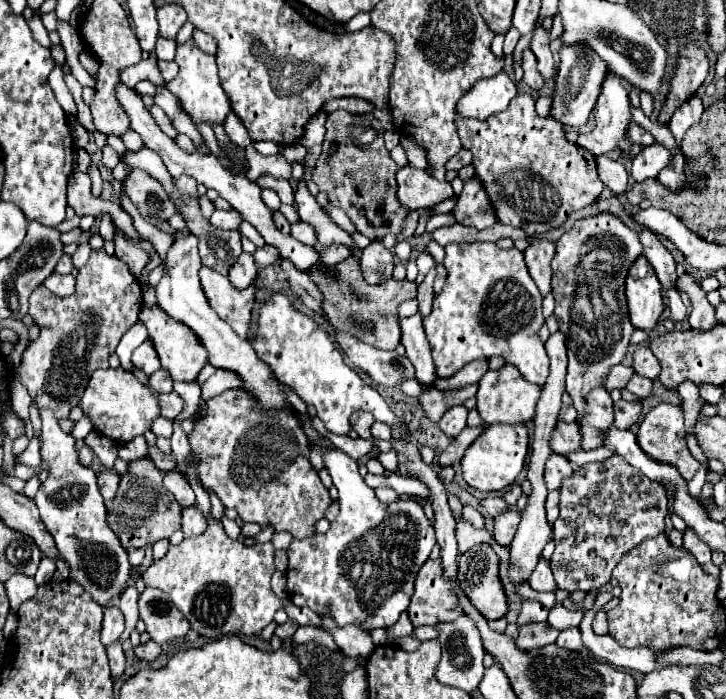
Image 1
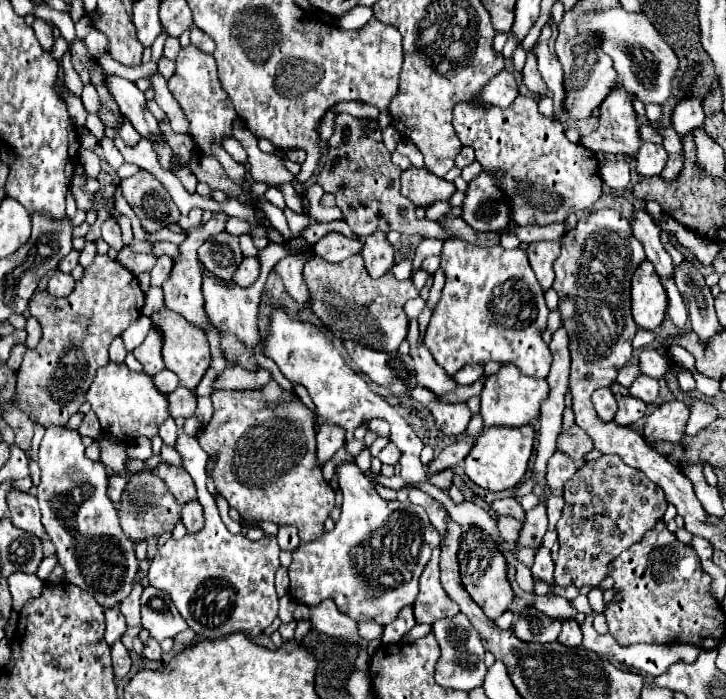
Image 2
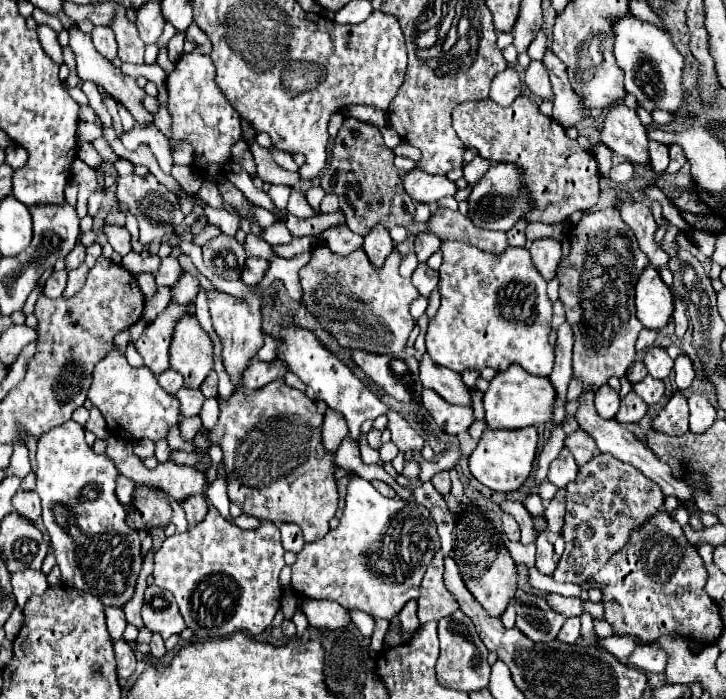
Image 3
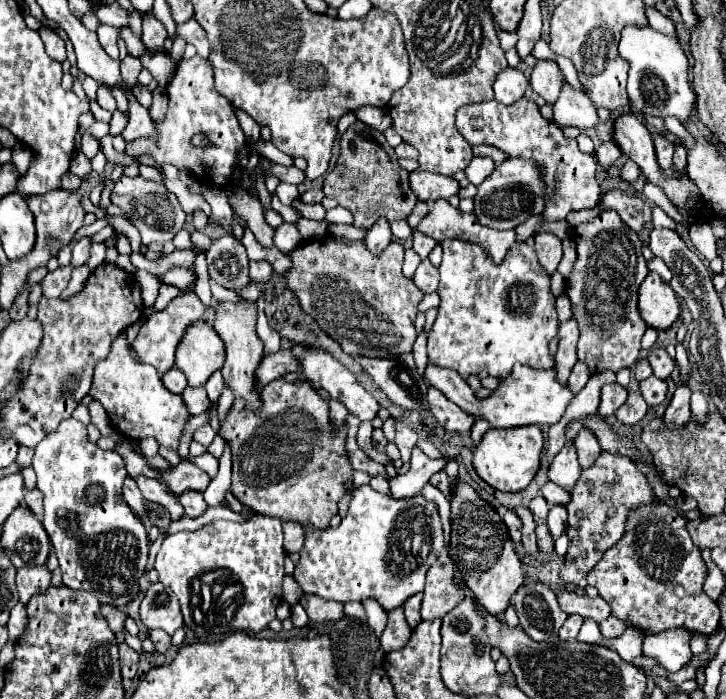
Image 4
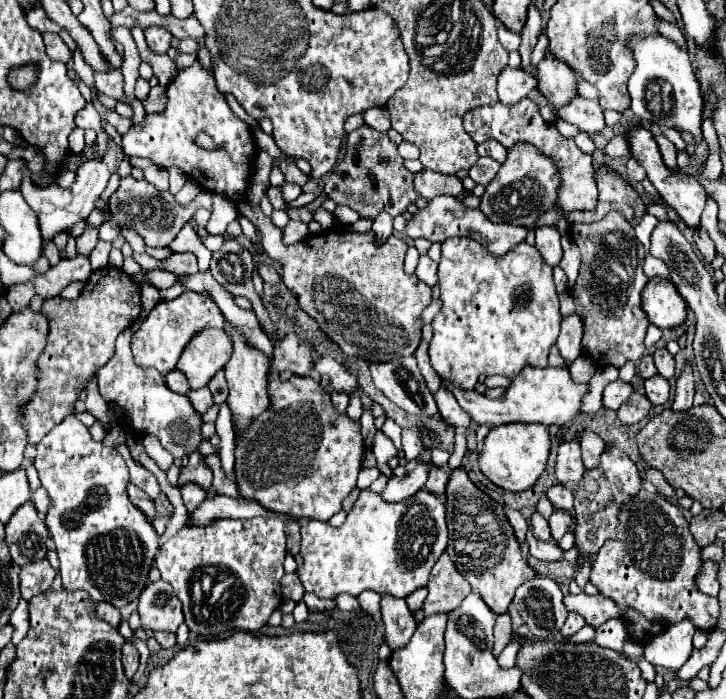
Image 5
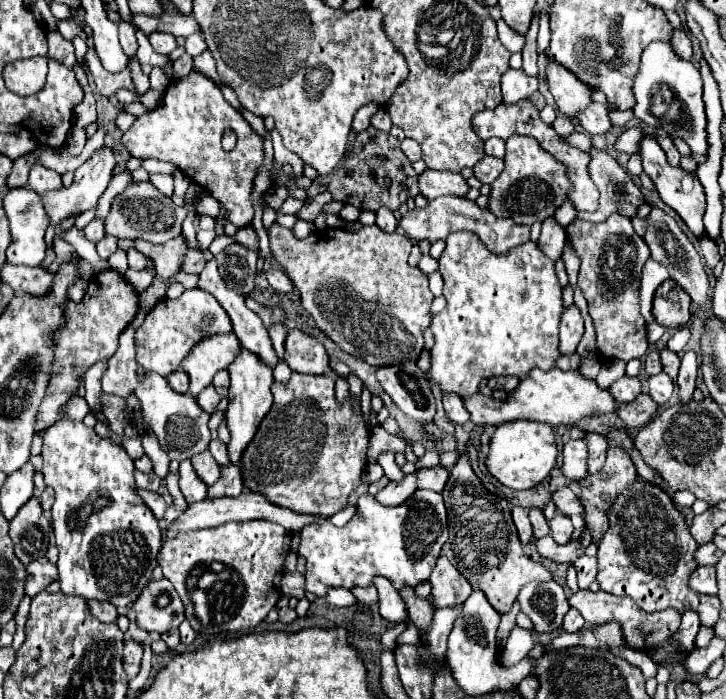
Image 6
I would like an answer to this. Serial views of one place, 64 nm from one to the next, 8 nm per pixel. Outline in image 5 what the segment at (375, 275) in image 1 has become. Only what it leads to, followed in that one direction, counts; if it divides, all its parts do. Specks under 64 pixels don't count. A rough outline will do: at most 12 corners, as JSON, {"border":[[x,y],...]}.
{"border":[[380,212],[372,224],[374,244],[392,236],[392,216]]}

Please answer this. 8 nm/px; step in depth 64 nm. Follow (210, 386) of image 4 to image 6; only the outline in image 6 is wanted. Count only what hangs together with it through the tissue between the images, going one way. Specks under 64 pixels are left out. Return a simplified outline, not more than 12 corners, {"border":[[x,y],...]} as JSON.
{"border":[[220,370],[212,380],[220,398],[228,394],[226,370]]}

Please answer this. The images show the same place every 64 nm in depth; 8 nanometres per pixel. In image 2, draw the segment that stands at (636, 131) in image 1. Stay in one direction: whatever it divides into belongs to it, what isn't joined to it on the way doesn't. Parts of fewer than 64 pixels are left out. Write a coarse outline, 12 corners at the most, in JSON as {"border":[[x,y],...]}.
{"border":[[640,124],[642,142],[662,140],[650,124]]}

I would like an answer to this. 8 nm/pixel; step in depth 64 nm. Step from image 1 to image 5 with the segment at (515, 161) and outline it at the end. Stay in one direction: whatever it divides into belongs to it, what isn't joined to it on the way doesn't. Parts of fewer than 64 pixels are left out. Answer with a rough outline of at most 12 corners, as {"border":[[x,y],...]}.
{"border":[[530,98],[464,114],[476,144],[532,144],[560,172],[558,208],[594,210],[592,156]]}

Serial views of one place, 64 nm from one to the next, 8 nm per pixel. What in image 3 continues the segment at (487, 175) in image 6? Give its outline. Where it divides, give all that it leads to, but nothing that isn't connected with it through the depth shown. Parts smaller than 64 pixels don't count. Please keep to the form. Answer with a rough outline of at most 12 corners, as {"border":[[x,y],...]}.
{"border":[[476,156],[464,166],[468,184],[476,184],[488,172],[490,162]]}

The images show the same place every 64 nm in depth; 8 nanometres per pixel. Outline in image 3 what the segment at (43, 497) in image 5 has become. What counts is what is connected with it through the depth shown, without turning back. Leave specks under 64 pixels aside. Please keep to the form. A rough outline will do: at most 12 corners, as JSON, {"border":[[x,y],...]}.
{"border":[[16,492],[12,506],[20,518],[40,520],[36,492]]}

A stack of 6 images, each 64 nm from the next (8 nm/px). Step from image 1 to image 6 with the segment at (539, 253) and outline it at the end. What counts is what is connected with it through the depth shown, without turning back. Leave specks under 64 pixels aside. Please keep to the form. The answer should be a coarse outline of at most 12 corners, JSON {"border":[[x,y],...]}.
{"border":[[552,218],[542,222],[538,248],[558,260],[566,230]]}

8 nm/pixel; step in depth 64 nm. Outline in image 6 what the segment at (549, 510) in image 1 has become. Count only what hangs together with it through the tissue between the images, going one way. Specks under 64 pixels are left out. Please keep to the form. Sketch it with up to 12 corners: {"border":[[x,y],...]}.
{"border":[[566,514],[550,520],[550,536],[568,544],[574,528]]}

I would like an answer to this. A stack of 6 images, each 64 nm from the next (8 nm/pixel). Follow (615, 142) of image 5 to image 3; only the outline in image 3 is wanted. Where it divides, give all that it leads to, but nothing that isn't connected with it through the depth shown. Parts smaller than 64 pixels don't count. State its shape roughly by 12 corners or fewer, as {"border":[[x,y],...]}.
{"border":[[606,146],[594,148],[600,174],[606,176],[612,168],[612,150]]}

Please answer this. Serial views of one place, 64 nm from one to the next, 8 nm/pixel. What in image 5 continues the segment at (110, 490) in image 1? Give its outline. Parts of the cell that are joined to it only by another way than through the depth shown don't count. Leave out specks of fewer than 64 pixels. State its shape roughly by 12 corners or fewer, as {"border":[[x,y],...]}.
{"border":[[132,482],[126,492],[128,498],[148,516],[156,518],[154,502]]}

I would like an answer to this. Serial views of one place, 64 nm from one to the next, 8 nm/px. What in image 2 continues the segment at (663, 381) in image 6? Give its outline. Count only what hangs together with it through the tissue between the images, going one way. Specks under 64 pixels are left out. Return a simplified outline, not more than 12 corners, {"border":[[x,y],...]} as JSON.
{"border":[[640,374],[632,382],[630,394],[654,402],[658,396],[658,382]]}

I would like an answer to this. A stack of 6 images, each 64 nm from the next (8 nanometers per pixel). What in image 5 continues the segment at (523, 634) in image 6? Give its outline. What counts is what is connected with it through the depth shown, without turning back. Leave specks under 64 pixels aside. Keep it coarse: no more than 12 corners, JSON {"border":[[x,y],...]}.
{"border":[[520,638],[502,650],[498,656],[500,668],[512,668],[520,650]]}

